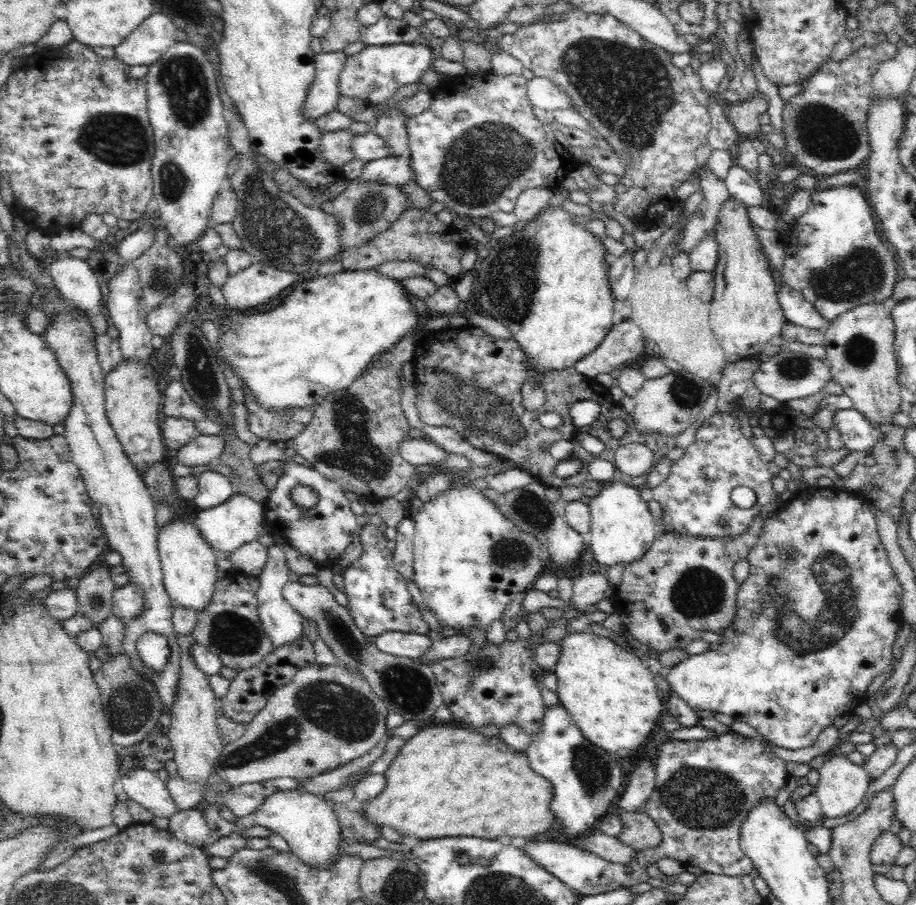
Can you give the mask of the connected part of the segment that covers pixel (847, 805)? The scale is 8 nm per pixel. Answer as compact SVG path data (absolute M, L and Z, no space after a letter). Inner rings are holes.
M838 756L828 760L819 769L819 773L820 780L813 794L818 798L823 818L831 819L847 816L863 802L869 787L868 773L863 766L851 764L844 756Z

